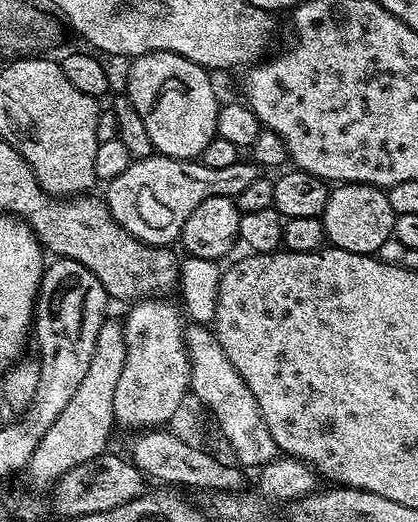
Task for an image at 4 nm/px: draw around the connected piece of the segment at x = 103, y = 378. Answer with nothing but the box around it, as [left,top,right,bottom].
[27,320,127,487]

